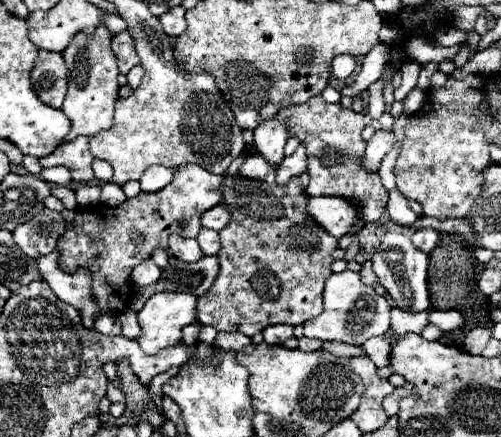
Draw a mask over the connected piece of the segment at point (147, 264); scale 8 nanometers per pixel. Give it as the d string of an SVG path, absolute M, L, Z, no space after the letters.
M149 258L149 260L145 260L145 262L141 262L141 264L137 264L137 266L133 268L131 282L133 282L135 286L149 286L149 284L157 282L159 276L161 276L159 266L155 264L153 258Z

